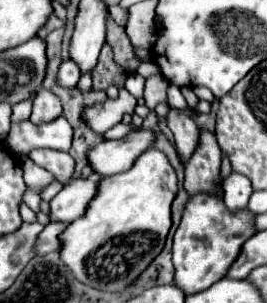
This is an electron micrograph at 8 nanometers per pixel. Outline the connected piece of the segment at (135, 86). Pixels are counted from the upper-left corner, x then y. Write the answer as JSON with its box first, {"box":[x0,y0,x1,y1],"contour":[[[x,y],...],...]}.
{"box":[125,73,145,105],"contour":[[[131,73],[129,77],[127,77],[127,83],[125,83],[125,89],[131,93],[131,95],[135,95],[137,99],[139,99],[139,103],[143,105],[145,101],[143,101],[143,89],[145,89],[145,77],[141,77],[139,73]]]}

